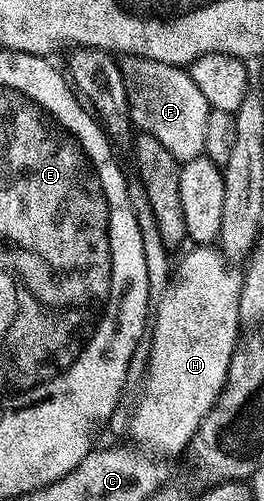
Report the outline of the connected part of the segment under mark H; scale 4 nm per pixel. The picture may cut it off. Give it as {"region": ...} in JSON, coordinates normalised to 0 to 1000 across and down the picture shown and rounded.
{"region":[[[742,487],[731,499],[686,519],[636,563],[636,573],[606,587],[606,605],[587,605],[583,633],[568,643],[568,715],[561,739],[538,760],[545,788],[492,818],[492,872],[549,900],[591,910],[682,906],[716,896],[735,862],[765,838],[811,814],[871,735],[879,705],[894,701],[917,667],[902,631],[902,583],[913,541],[894,539],[875,521],[803,487]]]}

